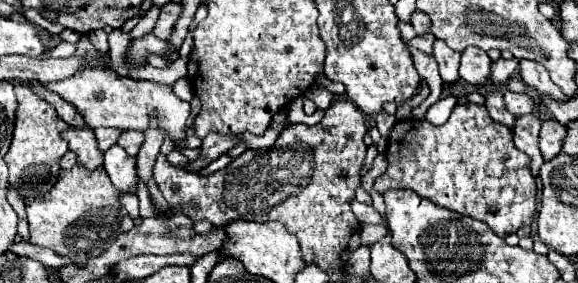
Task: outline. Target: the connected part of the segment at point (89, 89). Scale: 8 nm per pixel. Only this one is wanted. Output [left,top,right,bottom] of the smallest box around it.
[44,67,190,139]

